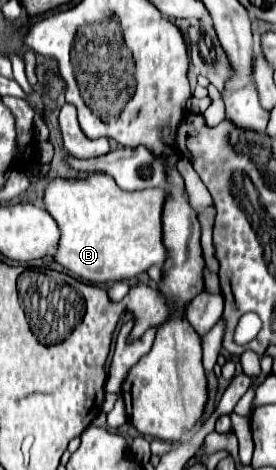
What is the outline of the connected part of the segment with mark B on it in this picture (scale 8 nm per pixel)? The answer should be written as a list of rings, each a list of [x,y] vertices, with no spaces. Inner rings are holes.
[[[95,172],[87,178],[53,178],[49,180],[43,194],[43,208],[53,216],[59,226],[61,238],[53,254],[55,262],[73,272],[77,278],[93,284],[111,284],[117,280],[133,278],[141,272],[147,272],[151,266],[161,266],[167,258],[167,250],[161,240],[161,212],[167,192],[163,188],[151,188],[141,192],[121,190],[115,180],[107,174]]]

